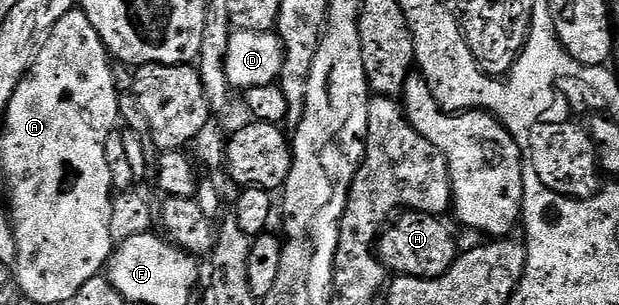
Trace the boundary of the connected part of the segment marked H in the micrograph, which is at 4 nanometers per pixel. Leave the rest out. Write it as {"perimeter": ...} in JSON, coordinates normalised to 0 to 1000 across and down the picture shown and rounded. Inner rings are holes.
{"perimeter":[[[649,689],[633,728],[614,761],[606,800],[606,833],[624,892],[641,908],[662,902],[672,915],[701,915],[729,882],[729,869],[738,852],[742,807],[738,810],[730,764],[712,734],[714,721],[708,708],[682,692]]]}

